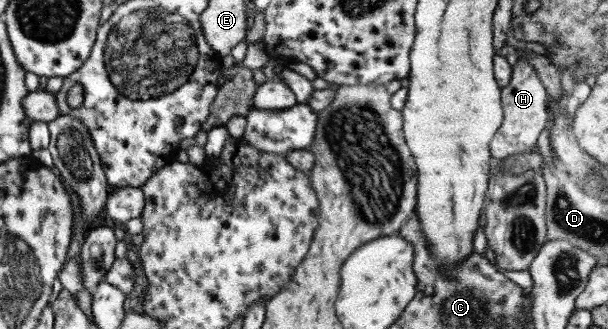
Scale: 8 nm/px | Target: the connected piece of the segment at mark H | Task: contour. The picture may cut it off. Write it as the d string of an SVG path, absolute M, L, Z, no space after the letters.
M518 60L512 66L510 82L501 88L503 122L490 142L490 153L495 160L509 161L514 155L532 152L537 148L540 133L548 124L548 96L536 68L526 61Z

